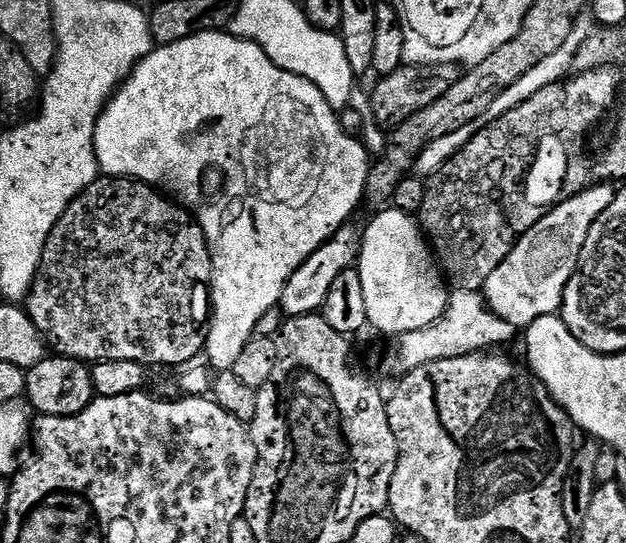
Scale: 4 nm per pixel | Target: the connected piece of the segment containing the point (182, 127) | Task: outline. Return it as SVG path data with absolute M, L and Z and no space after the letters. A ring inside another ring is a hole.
M222 30L194 34L168 46L155 46L151 53L135 63L135 69L131 71L127 81L112 94L110 102L97 120L95 158L104 175L112 178L133 178L166 192L176 203L190 211L205 232L207 246L211 250L211 317L207 327L205 358L219 372L235 369L237 356L241 356L241 348L245 348L245 344L253 337L257 320L261 320L265 312L278 307L281 292L293 272L297 272L297 268L301 268L301 264L305 264L305 260L309 260L309 256L313 256L317 248L324 246L339 231L340 226L350 219L347 217L358 208L359 202L361 206L367 188L367 174L371 171L366 146L360 139L351 138L343 131L339 114L332 110L316 86L293 72L285 72L285 68L277 68L277 64L269 60L269 56L265 56L265 52L257 44Z

